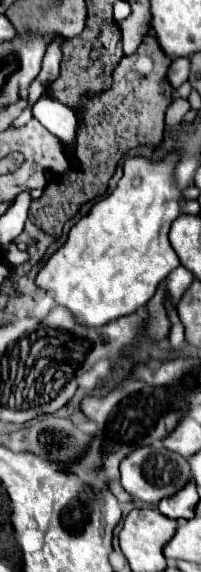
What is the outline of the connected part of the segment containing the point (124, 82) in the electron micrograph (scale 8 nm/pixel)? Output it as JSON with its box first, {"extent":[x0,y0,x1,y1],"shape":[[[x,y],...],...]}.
{"extent":[29,35,171,237],"shape":[[[147,35],[135,55],[123,57],[113,71],[113,85],[109,91],[95,95],[91,101],[81,105],[81,127],[77,135],[77,169],[67,171],[51,179],[39,199],[31,203],[29,221],[41,231],[61,237],[63,225],[77,215],[83,203],[105,195],[107,183],[115,173],[119,159],[139,145],[157,147],[163,139],[163,117],[165,109],[171,103],[171,85],[165,79],[165,73],[171,65],[171,59],[161,53],[153,35]]]}

